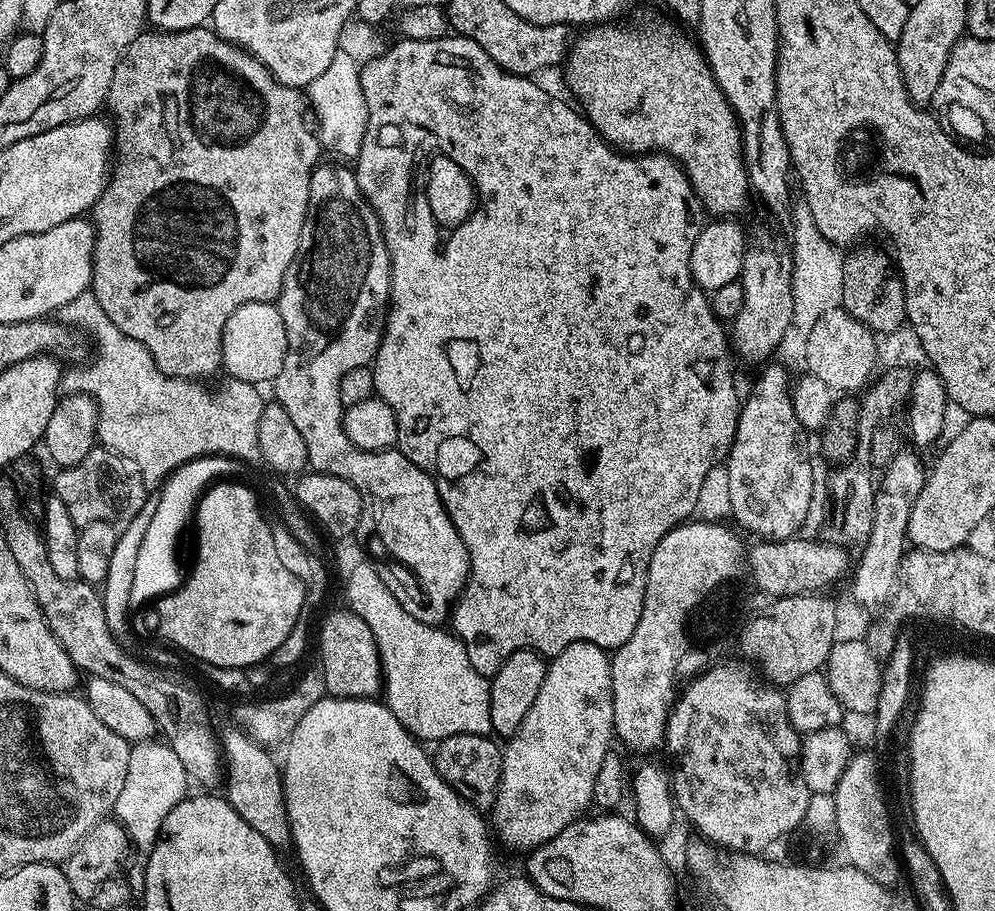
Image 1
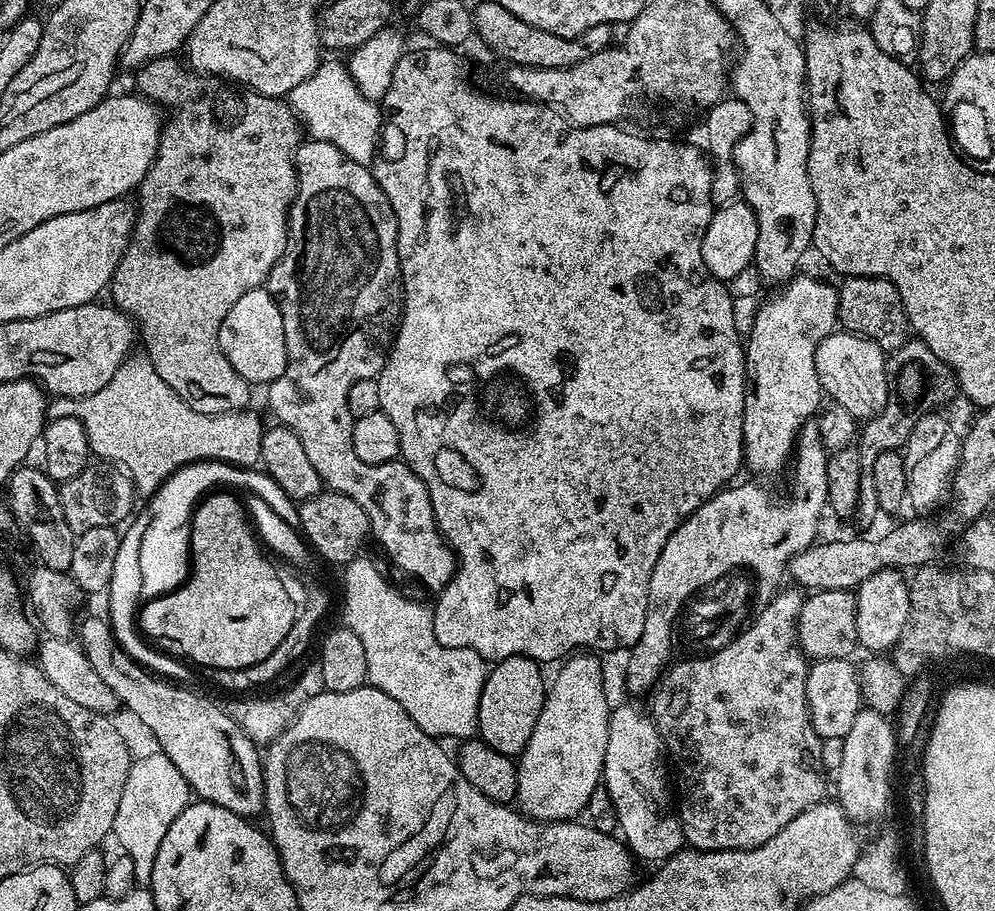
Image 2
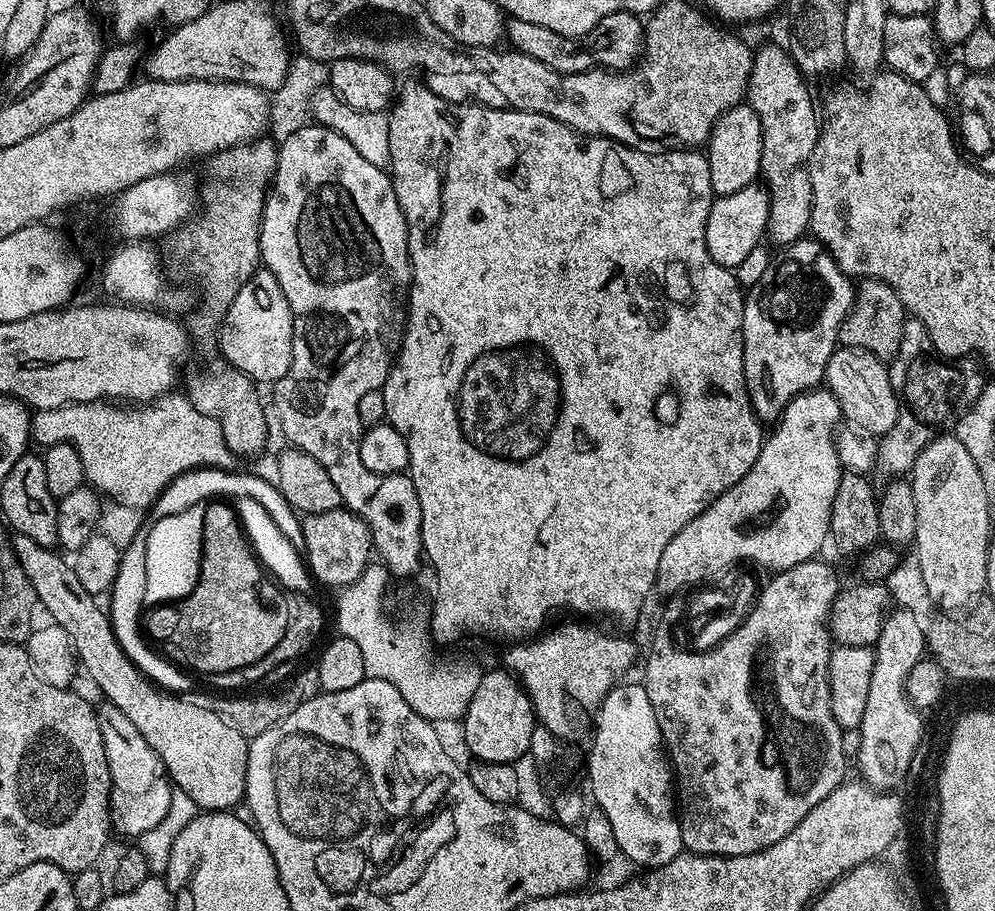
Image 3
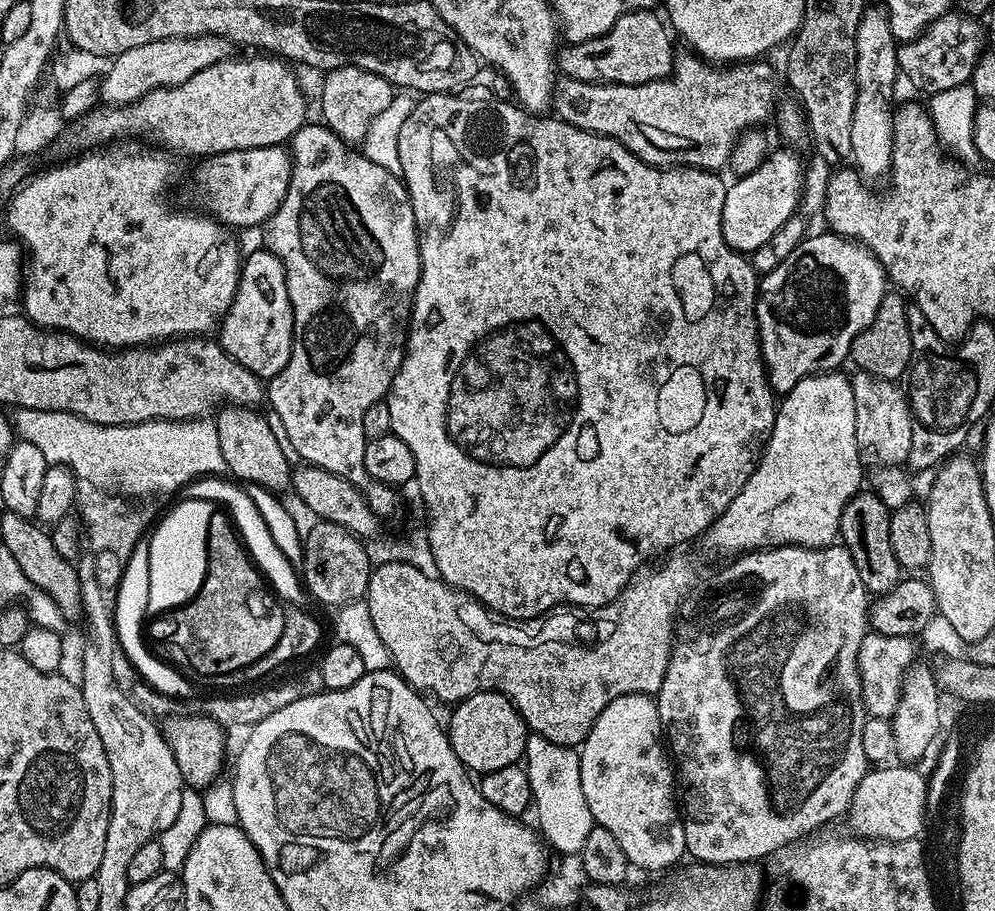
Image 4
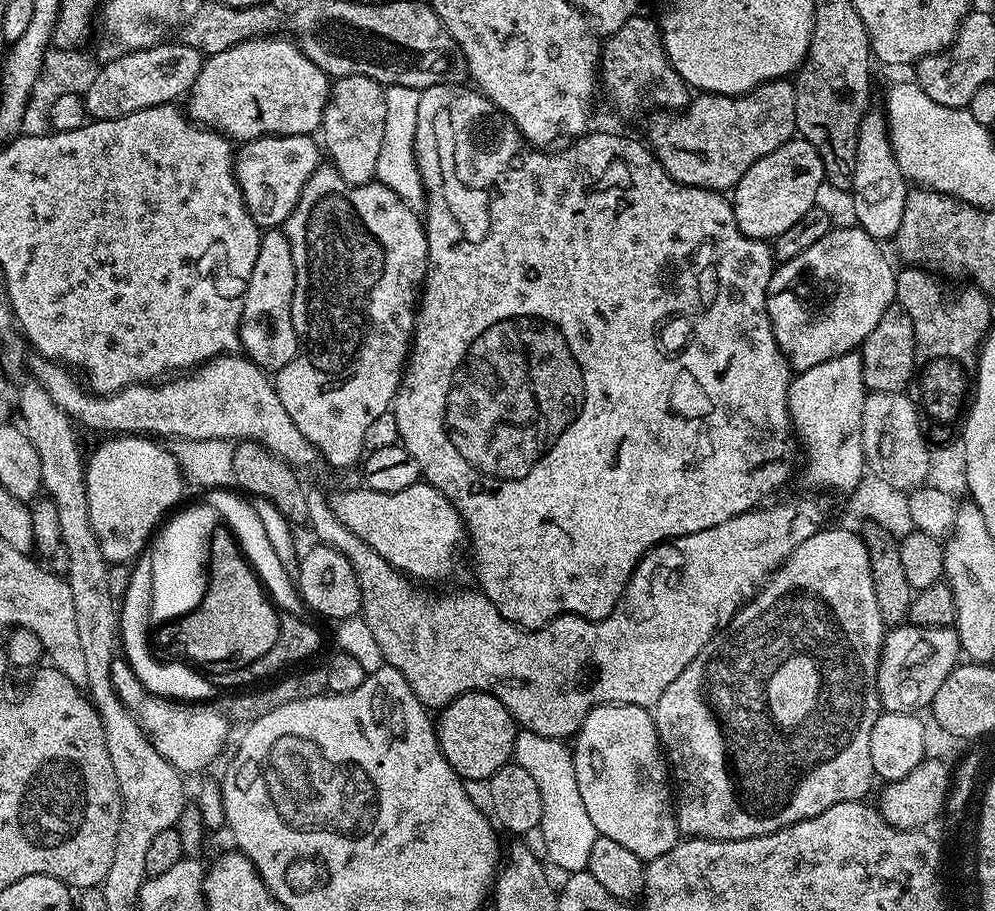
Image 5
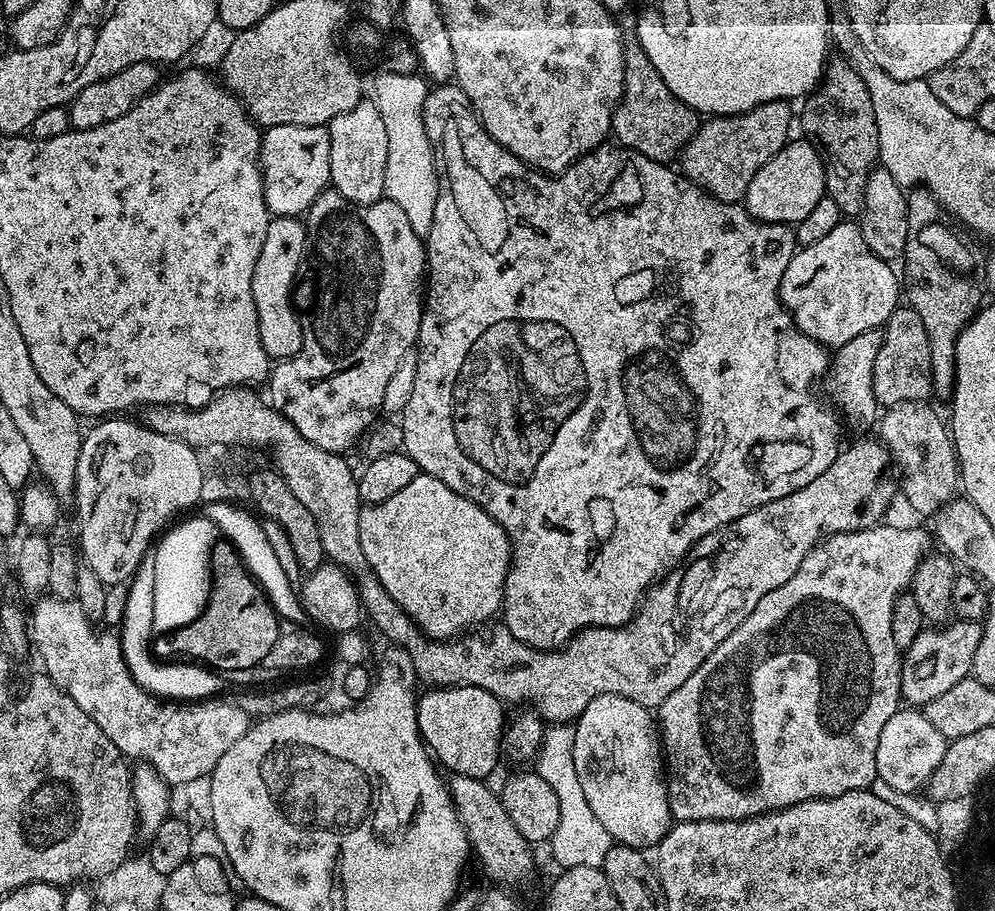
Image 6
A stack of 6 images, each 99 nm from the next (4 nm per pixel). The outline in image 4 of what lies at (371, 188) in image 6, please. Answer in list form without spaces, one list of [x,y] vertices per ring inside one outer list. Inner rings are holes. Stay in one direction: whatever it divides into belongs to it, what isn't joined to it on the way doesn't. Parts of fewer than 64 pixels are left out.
[[[342,66],[330,68],[323,73],[324,85],[320,88],[320,112],[323,123],[329,130],[338,134],[349,146],[356,146],[363,141],[366,130],[370,130],[370,122],[390,106],[394,95],[394,86],[386,78],[374,74],[370,70],[362,70],[358,66]]]

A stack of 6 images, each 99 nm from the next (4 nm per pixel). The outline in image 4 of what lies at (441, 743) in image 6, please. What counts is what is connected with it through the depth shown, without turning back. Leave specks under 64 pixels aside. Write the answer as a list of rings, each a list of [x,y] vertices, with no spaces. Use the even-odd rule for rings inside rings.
[[[479,692],[473,696],[468,696],[455,705],[451,712],[452,717],[446,720],[448,741],[454,754],[458,754],[458,758],[464,763],[464,767],[468,769],[469,773],[493,772],[494,770],[502,770],[502,766],[520,764],[523,761],[526,742],[530,735],[528,725],[520,717],[520,711],[500,692]]]

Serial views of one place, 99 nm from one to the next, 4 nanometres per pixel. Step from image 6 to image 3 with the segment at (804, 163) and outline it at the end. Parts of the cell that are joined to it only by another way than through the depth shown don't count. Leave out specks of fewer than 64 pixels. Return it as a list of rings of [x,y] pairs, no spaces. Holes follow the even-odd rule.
[[[756,182],[736,194],[726,194],[713,199],[704,227],[704,241],[714,260],[723,268],[736,269],[738,262],[742,262],[742,258],[746,258],[750,250],[761,247],[768,230],[771,201],[767,187]]]

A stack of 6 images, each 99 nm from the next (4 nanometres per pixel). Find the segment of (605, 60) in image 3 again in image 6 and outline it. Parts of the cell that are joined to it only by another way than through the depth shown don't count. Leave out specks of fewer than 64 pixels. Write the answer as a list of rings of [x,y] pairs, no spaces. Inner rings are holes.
[[[635,42],[625,43],[624,93],[612,119],[611,135],[617,136],[620,139],[617,141],[623,147],[634,150],[659,164],[671,165],[684,151],[684,147],[692,141],[694,134],[700,129],[701,123],[701,117],[694,109],[686,106],[686,102],[682,102],[674,94],[670,94],[670,86],[666,86],[666,82],[662,82],[662,74],[658,74],[658,70],[654,70],[654,62],[650,62],[650,58],[646,58],[642,46]]]

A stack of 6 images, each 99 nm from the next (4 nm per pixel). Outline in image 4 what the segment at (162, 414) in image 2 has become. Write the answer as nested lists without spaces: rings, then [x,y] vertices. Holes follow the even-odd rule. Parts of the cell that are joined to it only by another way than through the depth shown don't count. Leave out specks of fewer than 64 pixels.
[[[18,408],[11,413],[10,423],[15,439],[30,442],[42,450],[48,464],[65,464],[77,479],[86,478],[100,490],[117,488],[128,496],[146,496],[154,492],[176,492],[201,477],[219,477],[228,472],[222,446],[218,446],[218,430],[211,419],[147,420],[141,424],[99,424],[69,412]]]

